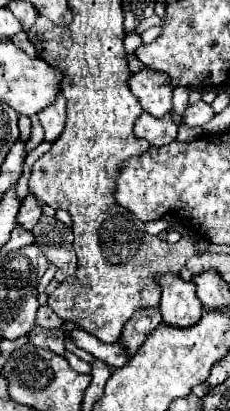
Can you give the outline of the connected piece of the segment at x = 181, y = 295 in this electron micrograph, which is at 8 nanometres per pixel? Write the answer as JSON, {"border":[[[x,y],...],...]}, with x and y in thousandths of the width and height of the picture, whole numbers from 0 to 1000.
{"border":[[[748,662],[670,672],[670,681],[704,701],[696,764],[713,788],[757,788],[800,798],[870,779],[878,740],[843,715],[835,686],[800,686],[774,667],[748,667]]]}

